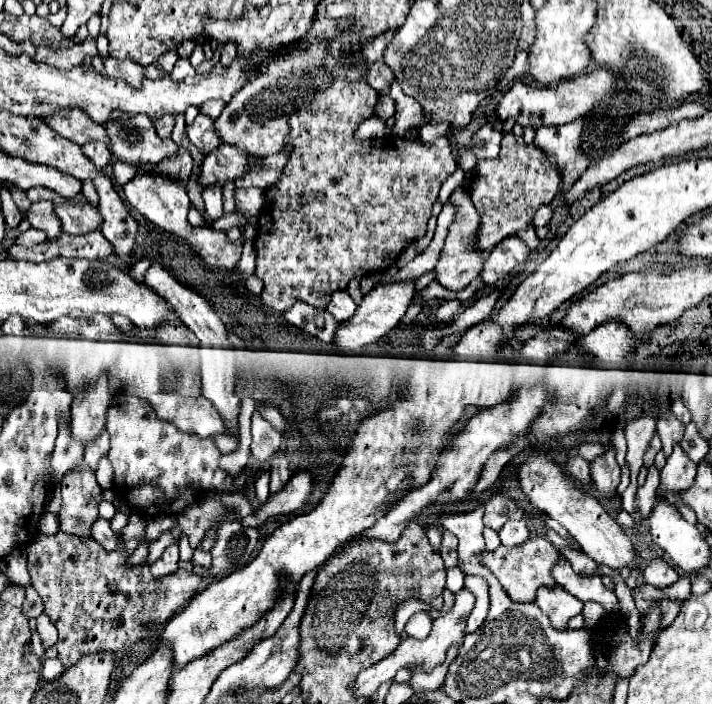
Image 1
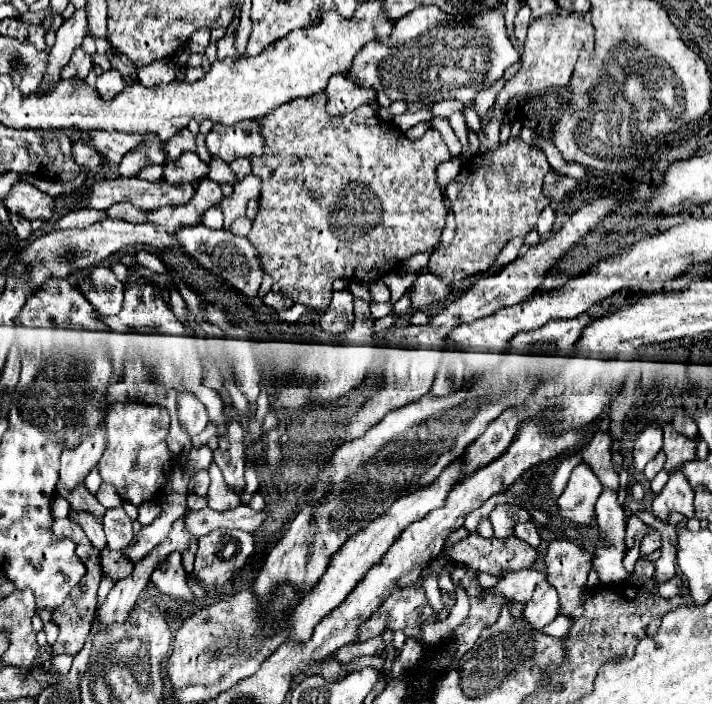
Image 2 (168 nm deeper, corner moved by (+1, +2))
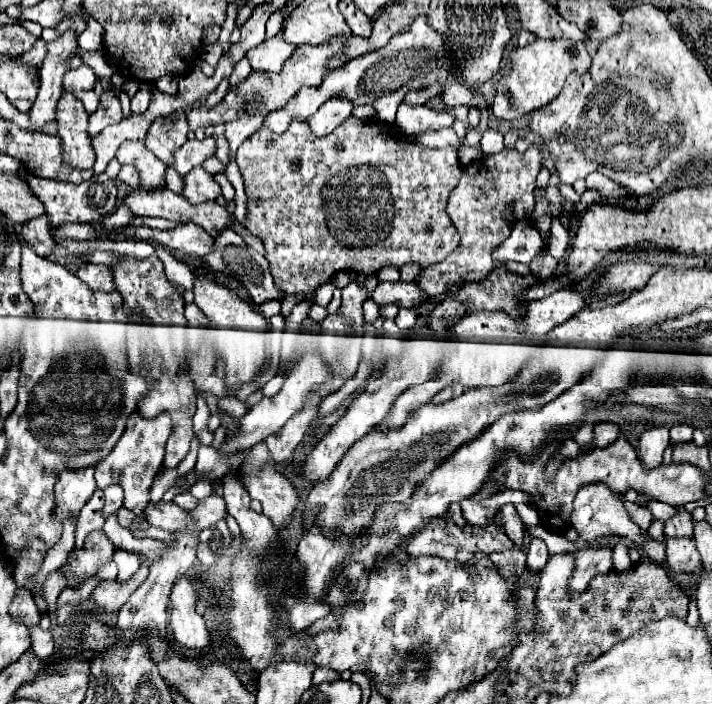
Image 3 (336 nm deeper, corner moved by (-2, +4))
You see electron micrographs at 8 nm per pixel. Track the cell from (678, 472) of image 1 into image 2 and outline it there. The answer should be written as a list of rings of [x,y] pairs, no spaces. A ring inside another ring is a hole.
[[[675,472],[669,476],[669,482],[665,484],[665,488],[661,490],[659,496],[655,496],[653,500],[653,514],[667,524],[669,514],[679,512],[685,518],[695,516],[693,510],[693,490],[689,486],[689,482],[685,480],[685,476],[681,472]]]

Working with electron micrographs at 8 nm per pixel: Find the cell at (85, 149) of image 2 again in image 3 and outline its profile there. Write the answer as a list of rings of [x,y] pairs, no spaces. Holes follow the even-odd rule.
[[[64,92],[56,108],[58,136],[64,142],[64,160],[76,168],[92,168],[96,152],[88,136],[88,112],[72,92]]]

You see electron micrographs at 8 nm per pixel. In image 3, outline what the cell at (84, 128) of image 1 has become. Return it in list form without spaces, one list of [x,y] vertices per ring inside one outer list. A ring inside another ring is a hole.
[[[126,140],[124,144],[120,144],[116,158],[120,160],[120,164],[132,164],[140,170],[140,186],[144,188],[164,186],[166,166],[146,148],[142,140]]]

